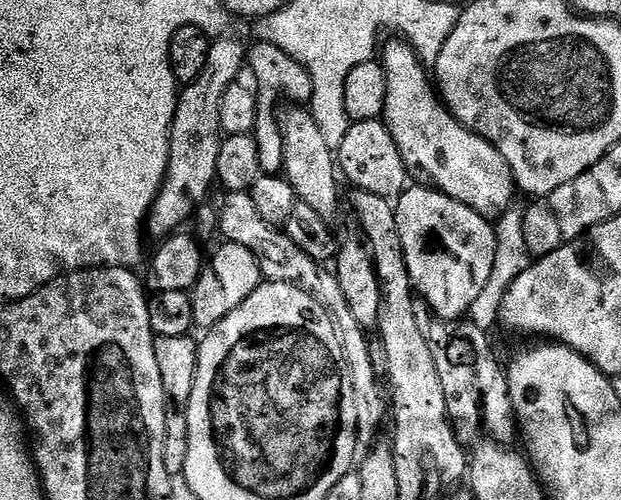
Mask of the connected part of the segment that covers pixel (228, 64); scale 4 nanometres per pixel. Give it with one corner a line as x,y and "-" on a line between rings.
221,35
209,46
207,64
203,66
199,79
180,90
175,119
169,136
169,167
163,187
149,212
147,233
150,238
172,237
182,228
185,220
192,218
206,204
209,192
215,189
219,167
219,147
223,140
219,123
219,103
227,87
238,84
237,77
247,65
247,45
237,37

